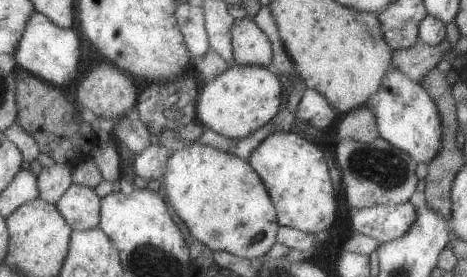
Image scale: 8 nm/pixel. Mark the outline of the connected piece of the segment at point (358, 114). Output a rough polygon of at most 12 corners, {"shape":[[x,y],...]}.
{"shape":[[367,105],[338,123],[339,139],[372,143],[380,137]]}

